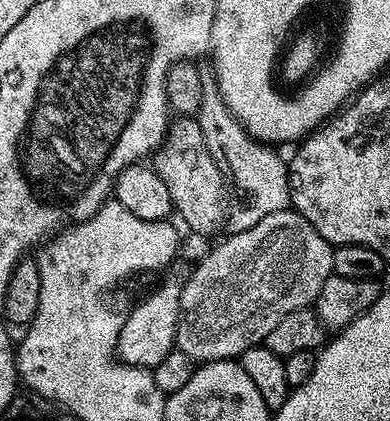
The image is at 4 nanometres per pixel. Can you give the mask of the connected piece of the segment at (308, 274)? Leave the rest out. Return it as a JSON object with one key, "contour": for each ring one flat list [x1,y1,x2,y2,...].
{"contour":[[295,210,269,214,257,225,225,235,224,238,217,248,210,249,197,262,192,277,183,281,175,351,190,354,190,358,197,362,236,360,246,350,263,345,270,330,274,330,286,314,315,305,322,282,334,274,333,245]]}

